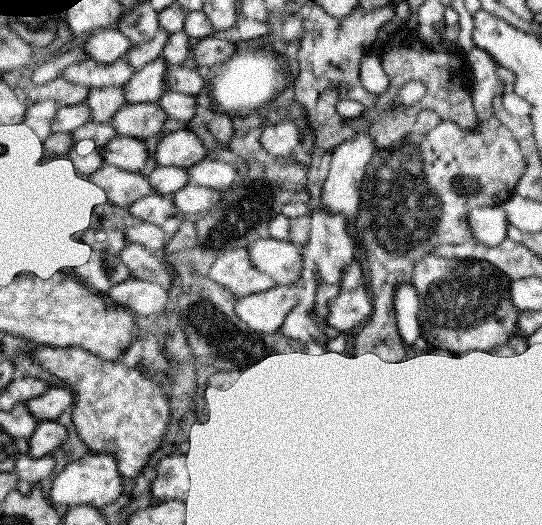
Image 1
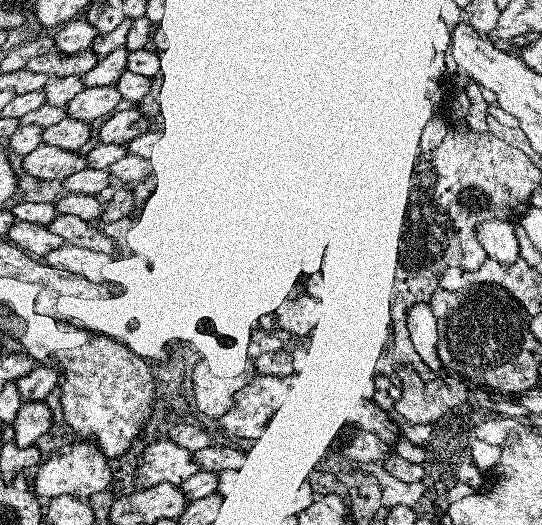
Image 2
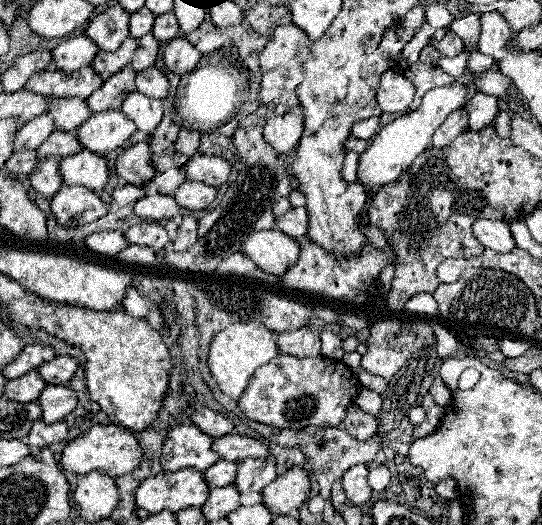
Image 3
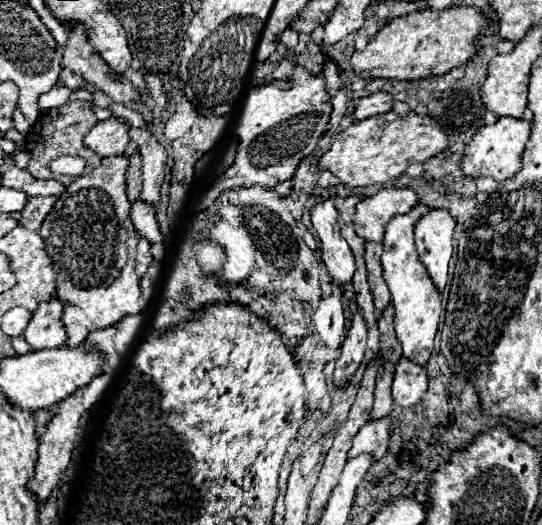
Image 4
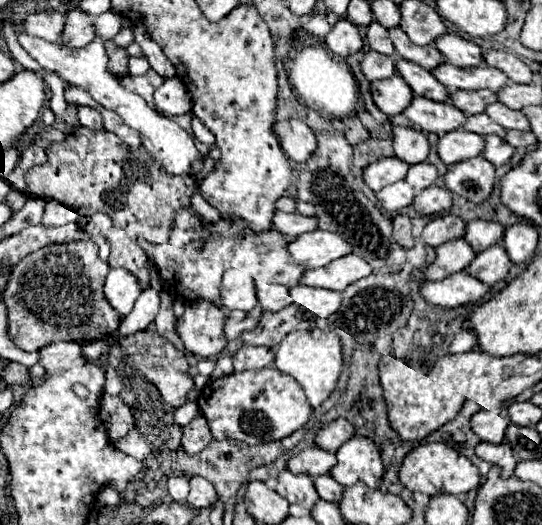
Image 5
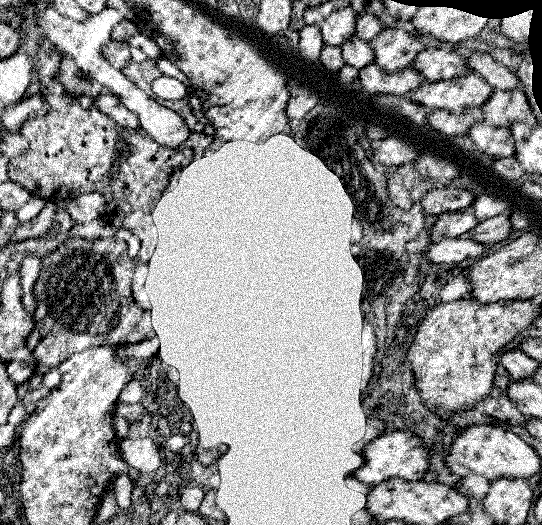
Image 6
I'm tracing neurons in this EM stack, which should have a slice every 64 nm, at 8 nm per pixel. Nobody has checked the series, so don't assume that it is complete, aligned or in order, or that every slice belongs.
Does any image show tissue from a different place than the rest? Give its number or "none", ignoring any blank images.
4

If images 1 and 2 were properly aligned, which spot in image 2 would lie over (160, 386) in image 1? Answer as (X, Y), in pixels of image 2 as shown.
(154, 371)

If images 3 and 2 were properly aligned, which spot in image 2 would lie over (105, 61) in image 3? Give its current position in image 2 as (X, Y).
(98, 45)

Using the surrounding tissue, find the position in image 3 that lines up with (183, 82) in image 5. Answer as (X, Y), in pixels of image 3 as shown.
(386, 76)

